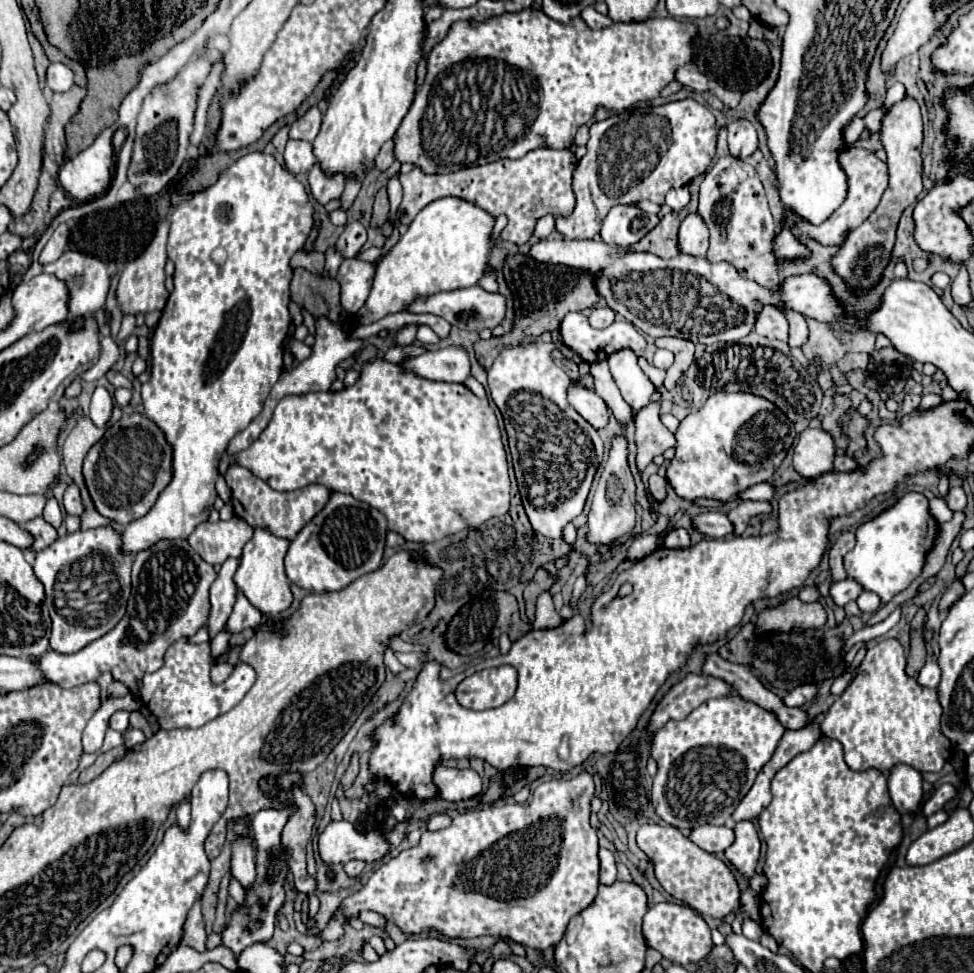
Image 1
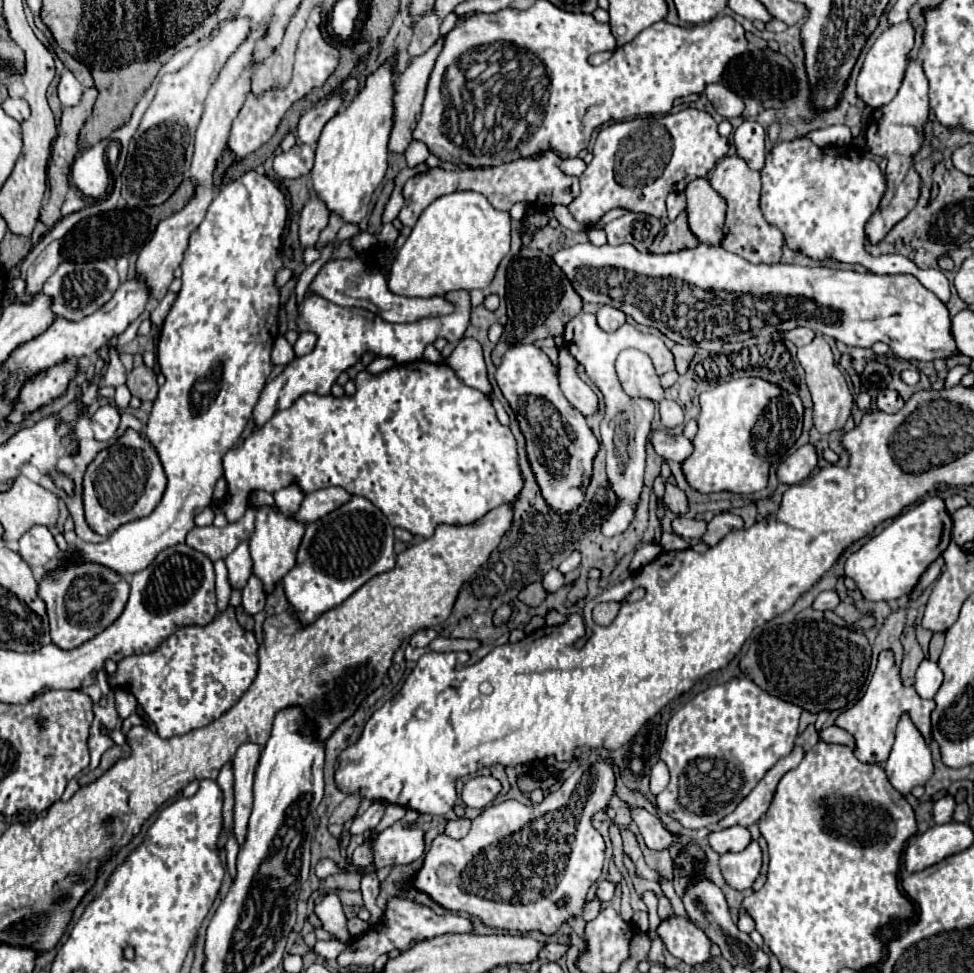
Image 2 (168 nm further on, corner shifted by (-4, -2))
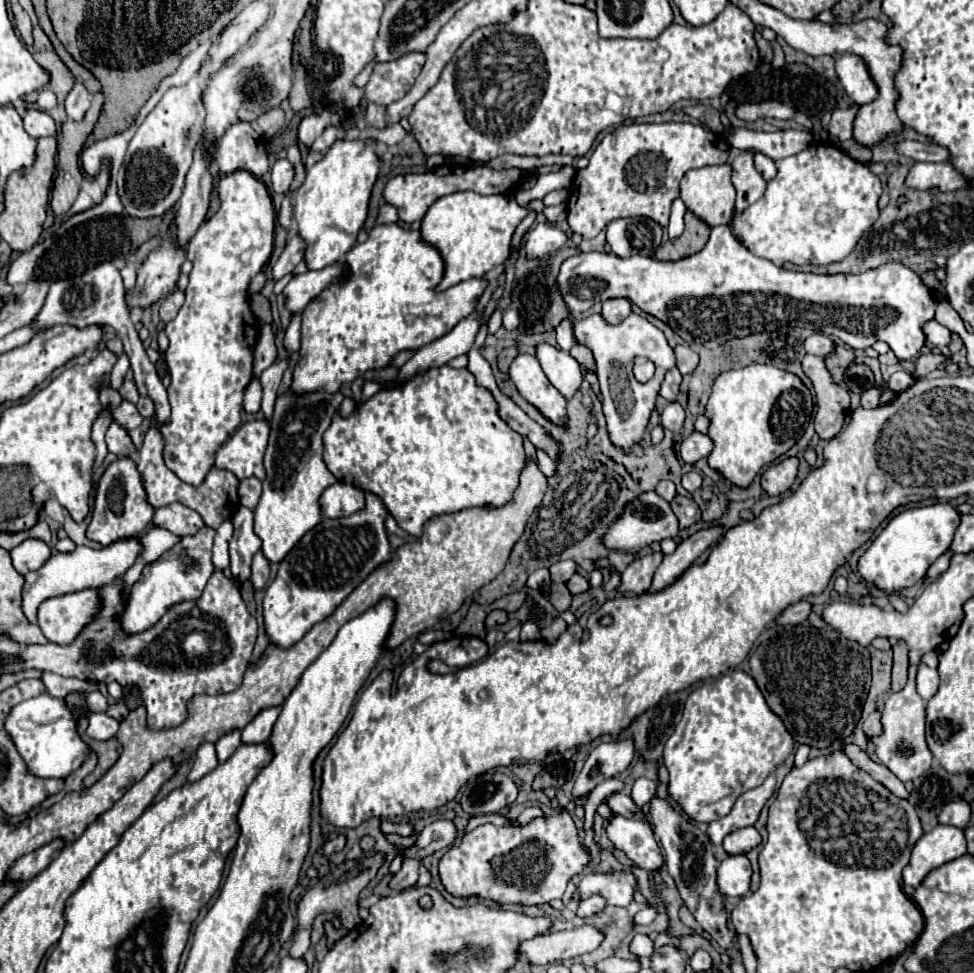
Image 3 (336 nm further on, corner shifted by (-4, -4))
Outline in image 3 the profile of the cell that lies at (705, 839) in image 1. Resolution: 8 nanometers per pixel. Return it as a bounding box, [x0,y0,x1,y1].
[722,826,762,854]

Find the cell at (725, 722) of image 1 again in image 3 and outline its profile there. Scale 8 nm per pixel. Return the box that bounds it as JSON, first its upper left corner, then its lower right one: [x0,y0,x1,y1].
[664,670,794,824]

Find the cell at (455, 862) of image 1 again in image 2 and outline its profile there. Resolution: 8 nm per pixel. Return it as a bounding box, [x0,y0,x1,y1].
[398,760,614,936]

